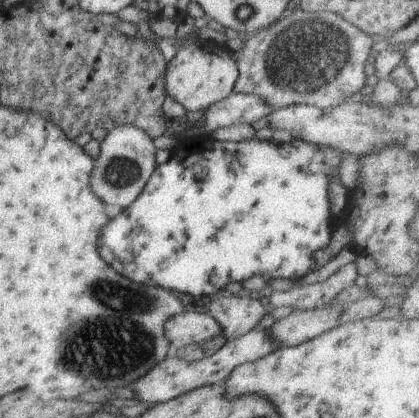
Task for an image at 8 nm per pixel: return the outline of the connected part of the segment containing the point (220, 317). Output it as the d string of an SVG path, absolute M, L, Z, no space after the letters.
M220 289L216 292L216 295L211 296L209 313L222 327L224 336L228 340L232 340L248 333L251 329L260 327L260 321L266 317L266 313L270 308L270 305L266 302L261 302L258 296L251 296L248 293L241 295L231 294L224 289Z

